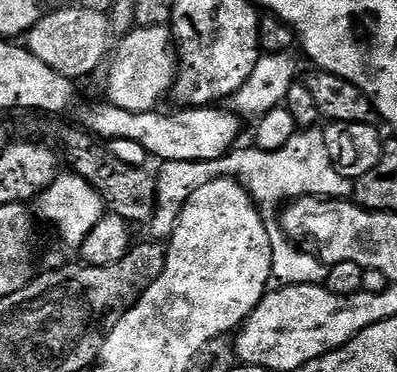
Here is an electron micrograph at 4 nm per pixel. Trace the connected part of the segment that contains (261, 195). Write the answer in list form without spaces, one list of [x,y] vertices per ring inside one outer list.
[[[297,130],[296,135],[290,137],[290,141],[286,141],[286,145],[282,145],[282,149],[264,151],[255,145],[249,145],[249,147],[240,145],[217,159],[211,159],[210,161],[170,161],[169,163],[164,163],[161,168],[161,171],[157,170],[155,172],[156,208],[150,220],[150,228],[152,227],[151,238],[153,240],[167,241],[172,238],[172,234],[176,228],[176,221],[179,219],[182,209],[186,205],[186,201],[190,201],[190,197],[194,197],[194,193],[198,193],[198,189],[202,189],[202,185],[210,185],[210,181],[214,181],[215,179],[235,179],[237,183],[242,184],[252,194],[253,199],[258,204],[260,215],[264,218],[266,233],[270,237],[270,249],[272,250],[273,280],[282,287],[310,285],[311,283],[320,285],[327,280],[328,267],[321,263],[315,255],[293,243],[284,234],[284,230],[280,228],[278,222],[278,216],[282,208],[289,201],[309,197],[313,199],[348,199],[351,196],[354,186],[353,180],[342,177],[342,173],[338,173],[338,169],[334,169],[334,161],[330,161],[330,153],[326,150],[323,130]]]

